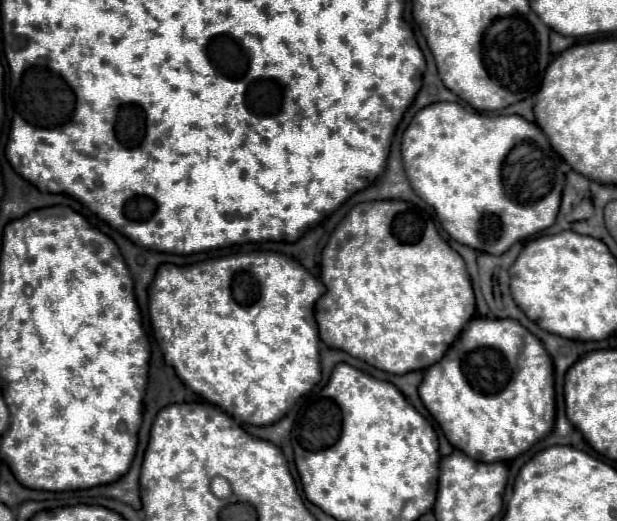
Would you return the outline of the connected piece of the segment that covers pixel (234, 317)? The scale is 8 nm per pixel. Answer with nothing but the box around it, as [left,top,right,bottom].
[148,252,326,426]

